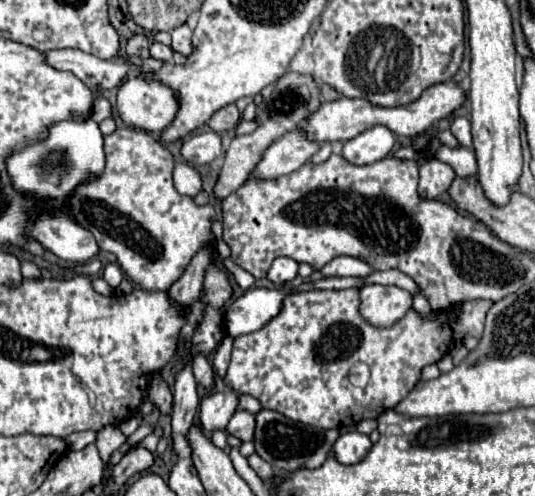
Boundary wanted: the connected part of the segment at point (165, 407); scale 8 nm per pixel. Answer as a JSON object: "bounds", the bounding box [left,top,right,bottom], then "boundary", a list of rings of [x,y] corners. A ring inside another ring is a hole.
{"bounds":[149,374,173,416],"boundary":[[[155,374],[151,378],[151,384],[149,384],[149,400],[153,402],[153,406],[161,414],[167,414],[167,416],[173,414],[173,394],[171,394],[171,388],[163,380],[161,374]]]}

